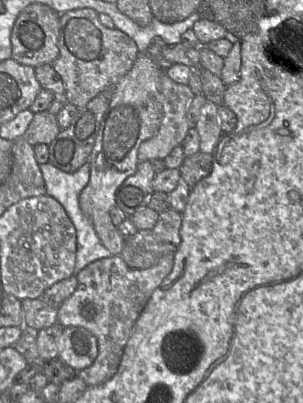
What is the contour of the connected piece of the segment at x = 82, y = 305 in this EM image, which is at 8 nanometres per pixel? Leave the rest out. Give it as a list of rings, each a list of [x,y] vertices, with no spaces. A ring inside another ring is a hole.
[[[174,253],[164,255],[158,262],[148,269],[130,268],[123,258],[113,255],[98,259],[84,267],[77,274],[77,288],[58,308],[57,321],[63,327],[79,326],[89,330],[98,341],[98,355],[93,364],[78,372],[87,386],[96,386],[110,380],[117,372],[124,348],[134,330],[136,322],[145,308],[153,291],[171,272],[174,265]]]

